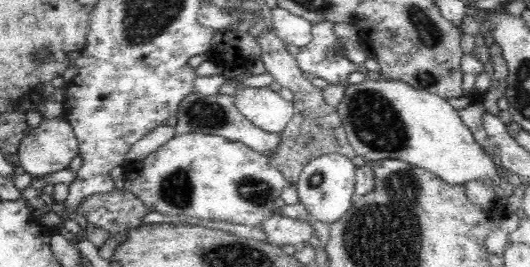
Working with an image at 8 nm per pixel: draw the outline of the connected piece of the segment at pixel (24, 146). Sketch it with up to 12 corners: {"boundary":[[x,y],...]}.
{"boundary":[[65,116],[43,119],[18,144],[32,179],[68,168],[78,142]]}

